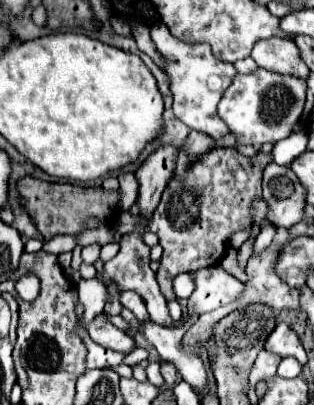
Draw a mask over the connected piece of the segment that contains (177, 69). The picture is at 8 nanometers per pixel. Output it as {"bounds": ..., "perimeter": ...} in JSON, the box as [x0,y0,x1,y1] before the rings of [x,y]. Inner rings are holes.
{"bounds":[150,22,236,140],"perimeter":[[[156,22],[150,30],[152,42],[158,50],[158,54],[164,58],[164,72],[170,78],[170,90],[174,94],[174,114],[180,118],[186,126],[206,132],[214,140],[220,140],[228,134],[228,126],[218,118],[216,106],[220,102],[225,90],[232,84],[232,78],[236,76],[236,70],[232,64],[220,62],[212,58],[210,46],[188,46],[180,42],[178,38],[172,38],[168,28],[162,22]]]}

